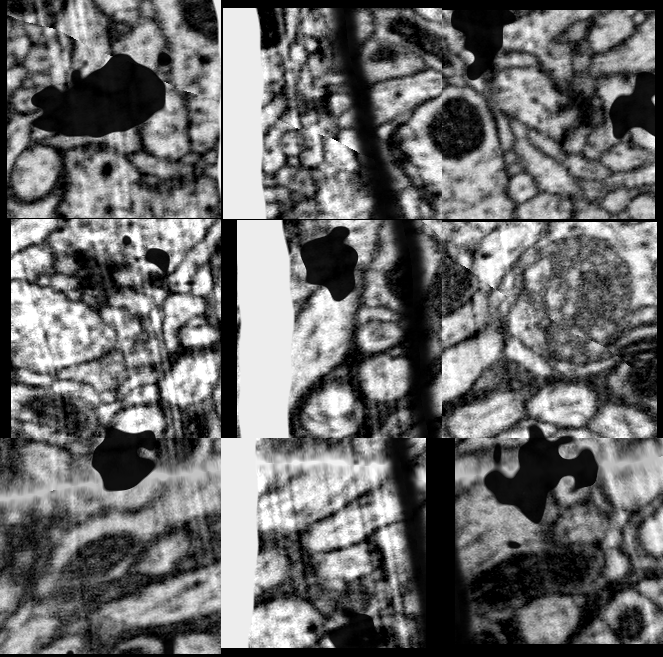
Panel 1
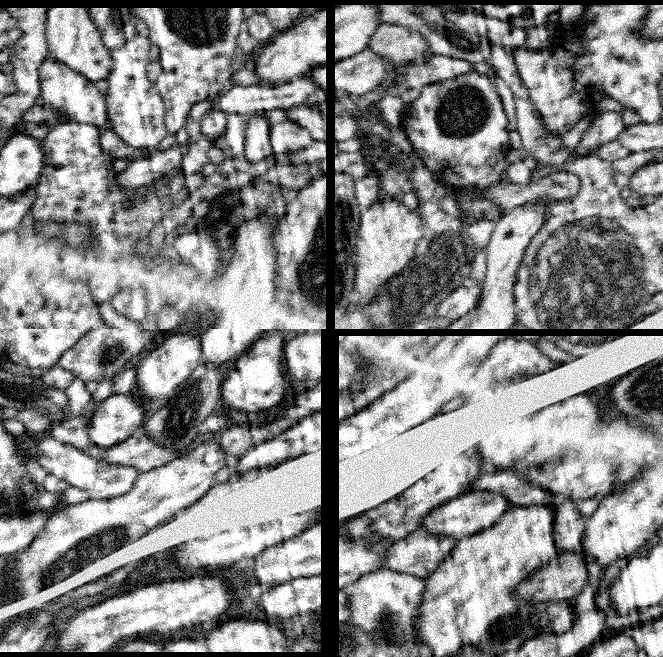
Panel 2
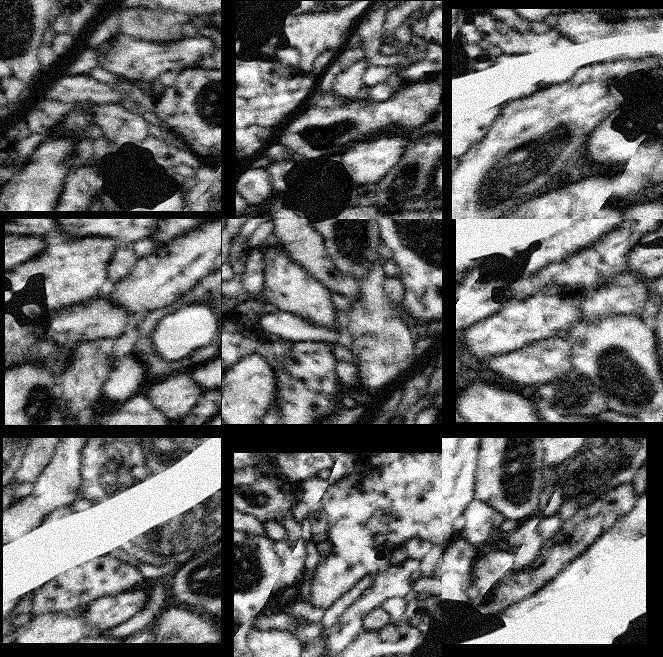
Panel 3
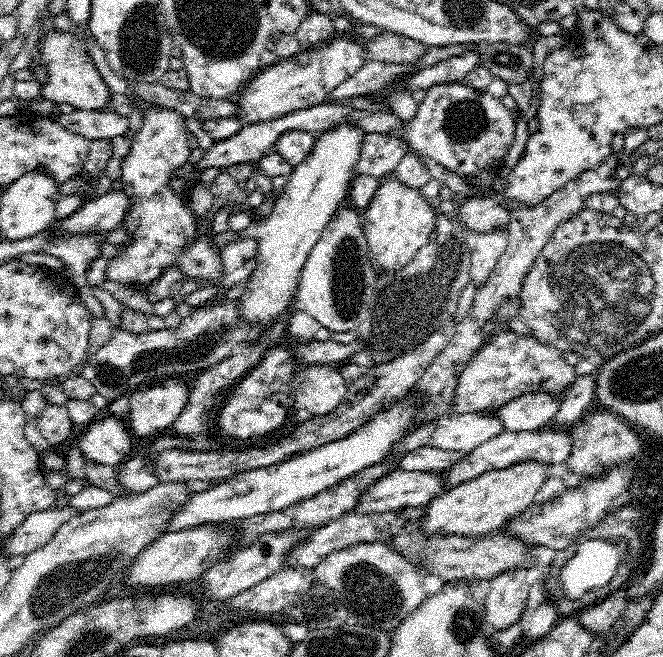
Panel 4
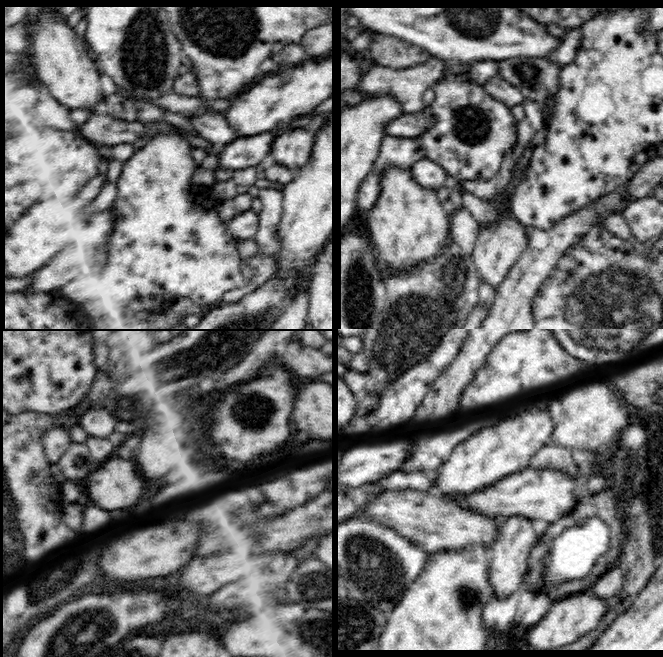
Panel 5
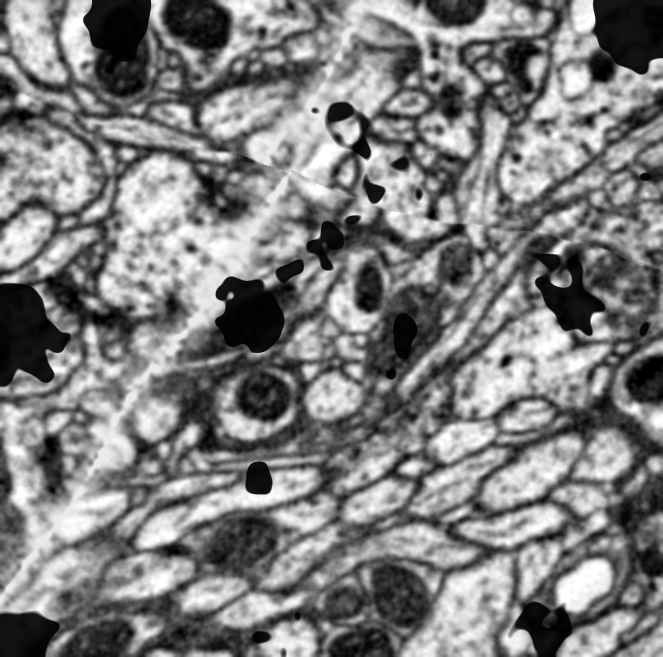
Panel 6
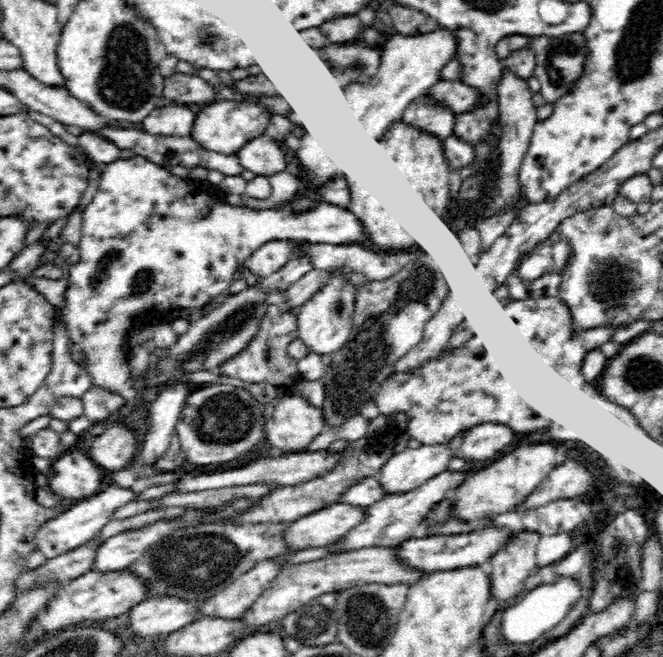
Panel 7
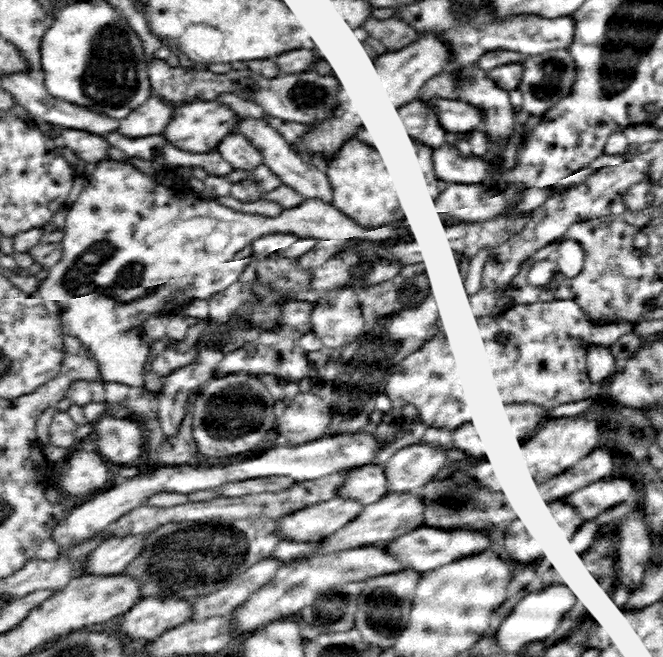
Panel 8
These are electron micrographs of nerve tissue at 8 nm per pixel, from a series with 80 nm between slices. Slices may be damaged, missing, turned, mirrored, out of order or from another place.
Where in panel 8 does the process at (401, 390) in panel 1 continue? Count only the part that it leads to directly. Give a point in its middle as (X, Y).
(307, 418)

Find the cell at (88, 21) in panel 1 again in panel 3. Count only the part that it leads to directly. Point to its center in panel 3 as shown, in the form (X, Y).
(305, 245)

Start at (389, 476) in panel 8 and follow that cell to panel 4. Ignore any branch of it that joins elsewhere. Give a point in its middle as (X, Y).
(464, 433)

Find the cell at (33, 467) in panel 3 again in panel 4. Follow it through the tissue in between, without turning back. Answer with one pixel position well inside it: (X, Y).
(485, 249)

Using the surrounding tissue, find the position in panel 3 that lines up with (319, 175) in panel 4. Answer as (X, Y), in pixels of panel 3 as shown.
(62, 145)

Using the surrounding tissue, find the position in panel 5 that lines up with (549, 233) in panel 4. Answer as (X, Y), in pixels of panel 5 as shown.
(562, 251)

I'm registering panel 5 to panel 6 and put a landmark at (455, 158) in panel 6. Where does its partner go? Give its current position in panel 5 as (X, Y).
(474, 180)

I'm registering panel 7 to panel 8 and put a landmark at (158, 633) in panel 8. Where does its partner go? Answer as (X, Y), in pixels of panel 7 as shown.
(147, 639)

